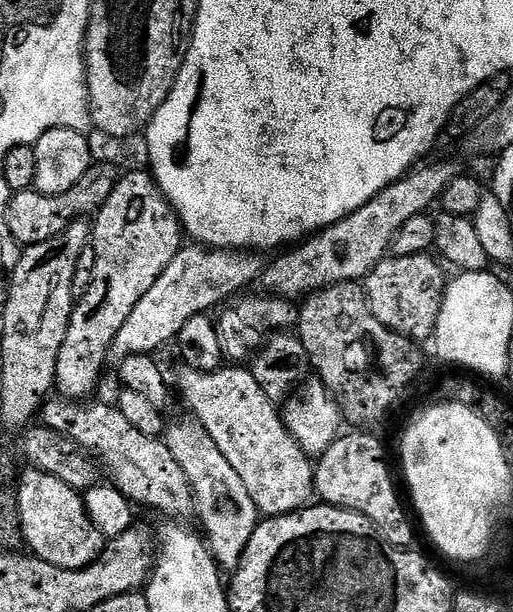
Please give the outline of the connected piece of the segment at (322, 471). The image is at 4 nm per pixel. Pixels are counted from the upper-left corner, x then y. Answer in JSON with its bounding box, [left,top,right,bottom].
[315,431,413,547]

